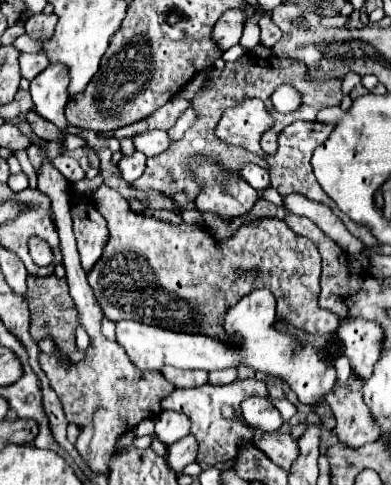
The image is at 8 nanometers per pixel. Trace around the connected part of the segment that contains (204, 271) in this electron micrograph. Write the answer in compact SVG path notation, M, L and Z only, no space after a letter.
M100 185L94 193L94 203L98 211L102 211L108 221L110 239L102 251L98 263L88 271L88 283L104 311L104 315L118 323L122 319L138 321L144 325L164 327L172 331L206 331L208 335L222 335L218 327L222 313L234 305L242 295L266 287L276 297L276 313L278 319L290 321L294 327L304 329L312 335L334 333L338 329L338 315L330 313L330 309L318 307L320 293L320 255L314 243L306 237L296 235L284 221L280 219L254 219L244 223L224 241L214 239L214 235L198 225L170 225L166 221L158 221L140 213L134 213L128 201L106 185Z

